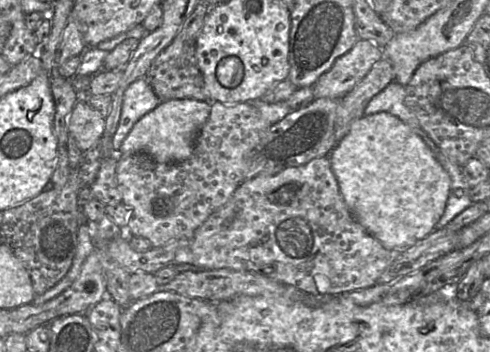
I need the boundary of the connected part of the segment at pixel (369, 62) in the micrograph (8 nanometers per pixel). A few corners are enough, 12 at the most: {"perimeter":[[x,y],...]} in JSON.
{"perimeter":[[359,39],[312,86],[315,99],[340,99],[383,59]]}

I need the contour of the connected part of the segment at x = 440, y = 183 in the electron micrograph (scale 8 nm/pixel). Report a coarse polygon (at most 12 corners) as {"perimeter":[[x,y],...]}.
{"perimeter":[[388,112],[328,157],[346,206],[387,249],[435,230],[451,180]]}

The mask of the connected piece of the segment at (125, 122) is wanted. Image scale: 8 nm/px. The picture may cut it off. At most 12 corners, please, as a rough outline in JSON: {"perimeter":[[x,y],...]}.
{"perimeter":[[146,78],[127,87],[112,140],[119,152],[134,124],[160,103]]}

